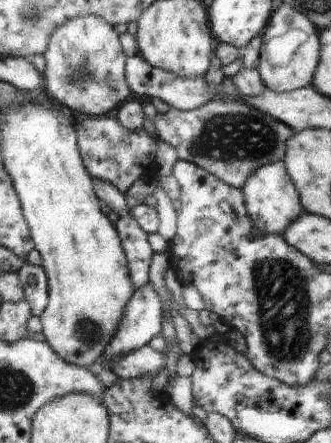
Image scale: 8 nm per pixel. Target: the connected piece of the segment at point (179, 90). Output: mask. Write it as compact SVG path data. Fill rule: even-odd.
M135 55L126 59L125 73L127 85L132 91L133 98L139 100L161 99L169 107L180 110L192 110L201 107L213 98L223 98L223 89L209 90L205 78L180 78L173 73L153 67L145 61L141 55Z

